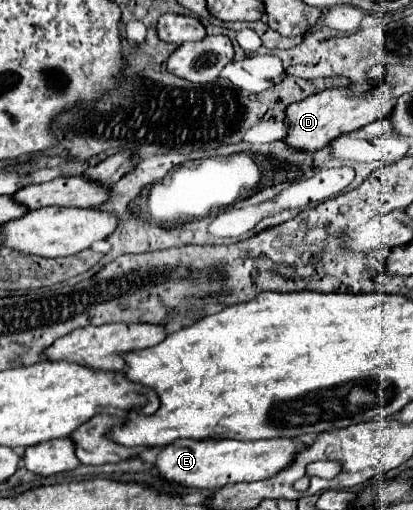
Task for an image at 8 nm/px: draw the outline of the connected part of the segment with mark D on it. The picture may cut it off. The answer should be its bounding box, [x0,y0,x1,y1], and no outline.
[283,82,393,152]

